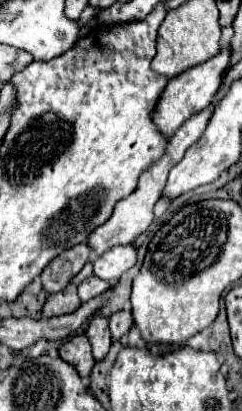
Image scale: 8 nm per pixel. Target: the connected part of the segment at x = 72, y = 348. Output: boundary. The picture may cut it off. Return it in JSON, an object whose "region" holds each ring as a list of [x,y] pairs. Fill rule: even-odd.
{"region":[[[85,334],[71,336],[69,340],[65,340],[59,346],[59,356],[65,362],[73,364],[83,378],[87,378],[91,374],[91,368],[95,364],[95,358],[91,354],[91,342],[89,342],[89,338]]]}

